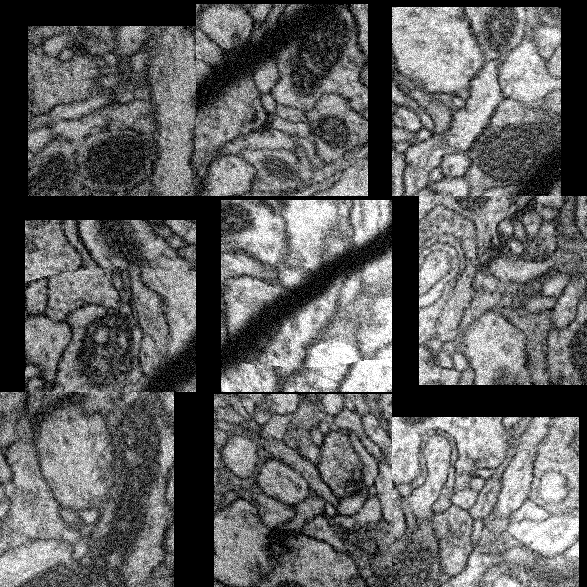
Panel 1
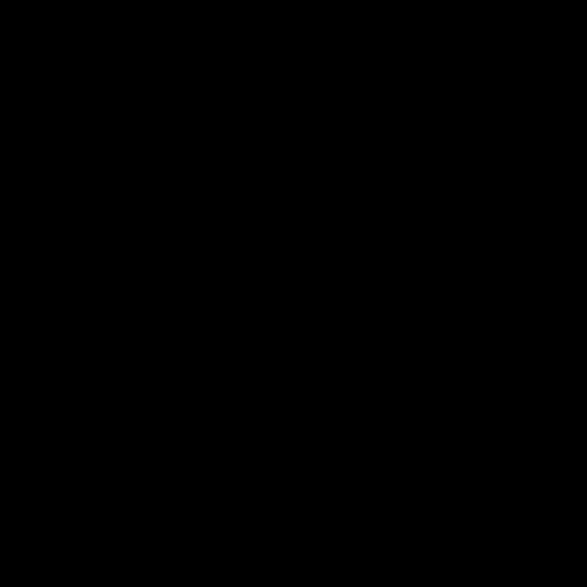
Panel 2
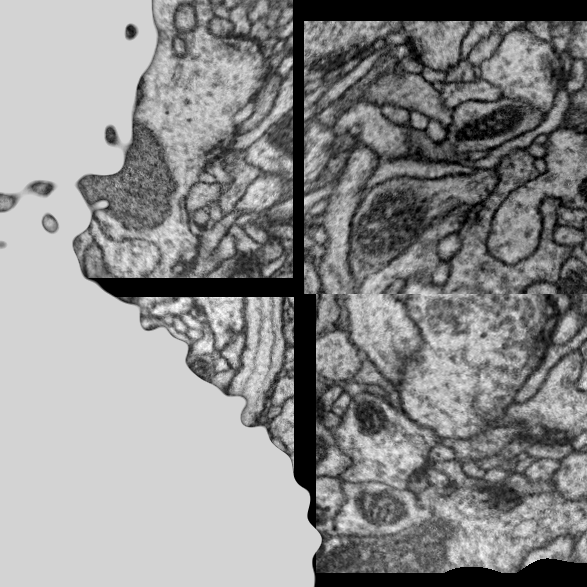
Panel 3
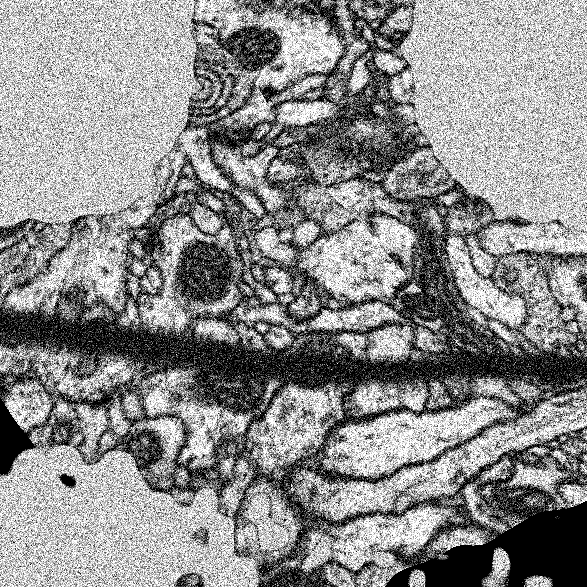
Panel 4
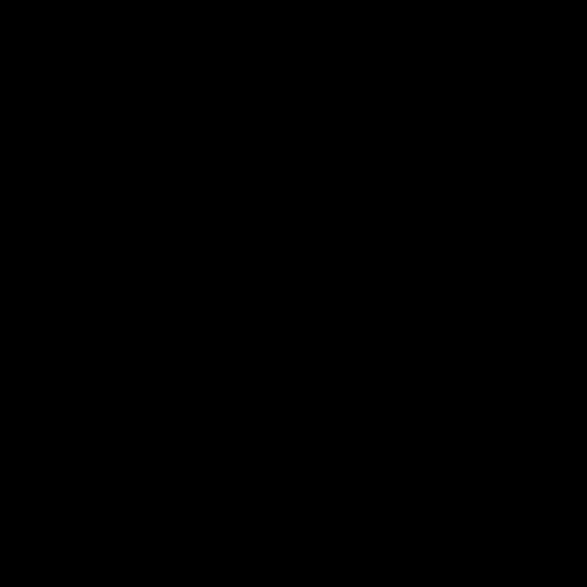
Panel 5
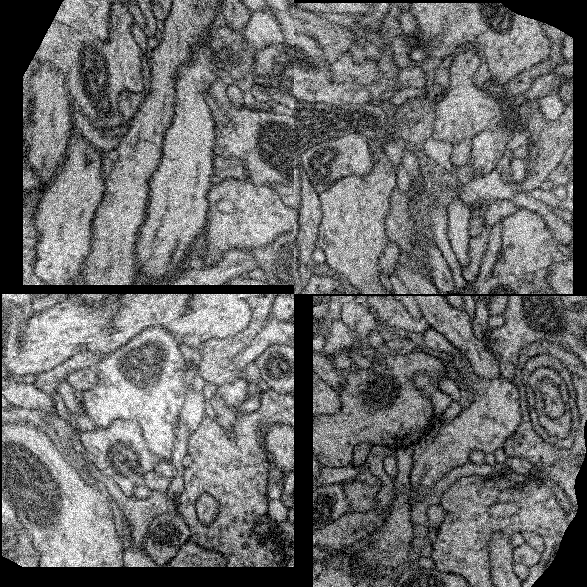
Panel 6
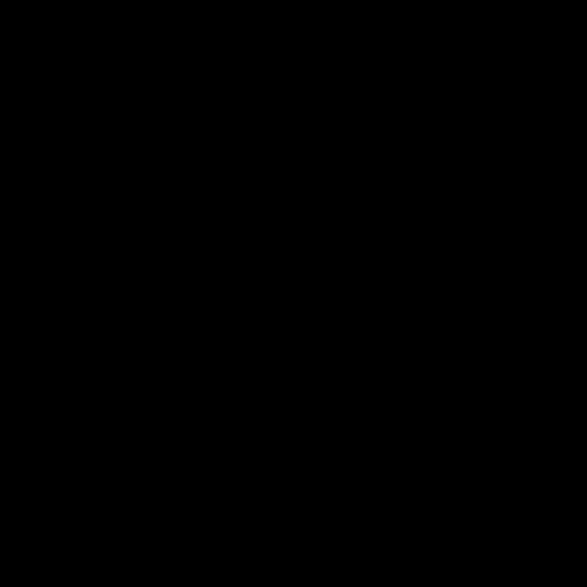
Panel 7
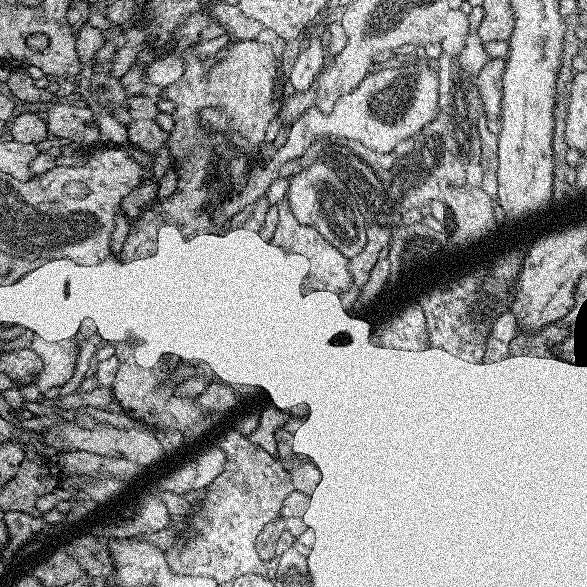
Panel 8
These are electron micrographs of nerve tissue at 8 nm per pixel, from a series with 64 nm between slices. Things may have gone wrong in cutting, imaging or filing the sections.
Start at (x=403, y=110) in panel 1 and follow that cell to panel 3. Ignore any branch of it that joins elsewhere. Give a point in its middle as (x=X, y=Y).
(x=526, y=70)

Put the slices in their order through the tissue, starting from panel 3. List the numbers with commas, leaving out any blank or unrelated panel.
3, 8, 6, 4, 1

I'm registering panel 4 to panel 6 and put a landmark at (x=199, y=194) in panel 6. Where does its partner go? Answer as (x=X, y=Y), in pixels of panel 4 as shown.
(x=417, y=418)

